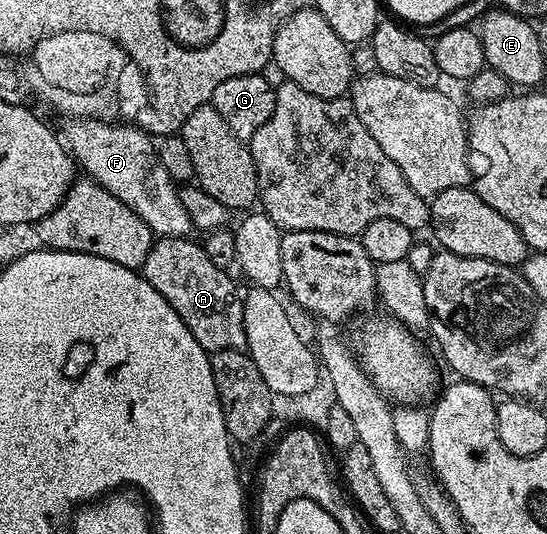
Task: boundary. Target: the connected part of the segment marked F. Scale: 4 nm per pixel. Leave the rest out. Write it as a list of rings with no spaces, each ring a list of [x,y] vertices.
[[[75,118],[70,123],[71,125],[67,128],[67,136],[65,135],[65,147],[71,153],[76,165],[82,171],[83,168],[87,171],[84,173],[90,179],[109,190],[125,206],[129,206],[129,210],[133,210],[133,214],[137,214],[137,218],[141,218],[141,222],[145,222],[151,227],[152,233],[156,237],[190,237],[192,235],[191,219],[185,206],[181,206],[176,181],[172,180],[171,175],[165,170],[165,166],[161,166],[156,141],[144,129],[134,127],[130,123],[127,123],[128,125],[105,124],[107,122],[101,118]]]

